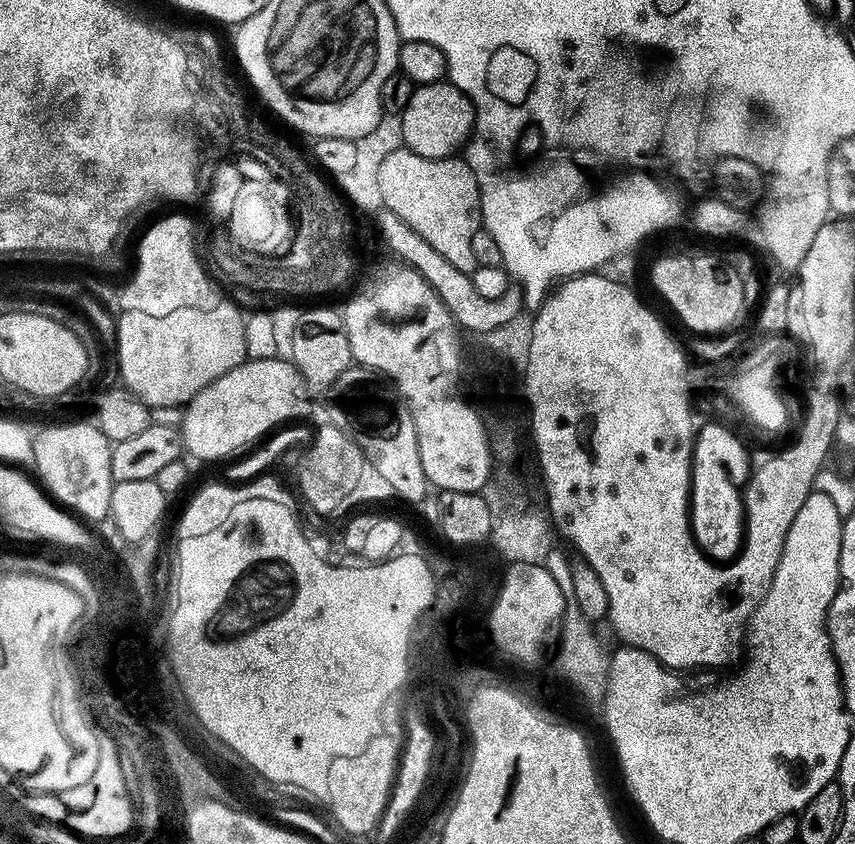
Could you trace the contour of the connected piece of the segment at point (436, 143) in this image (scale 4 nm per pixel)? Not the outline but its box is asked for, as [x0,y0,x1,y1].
[399,82,476,160]

